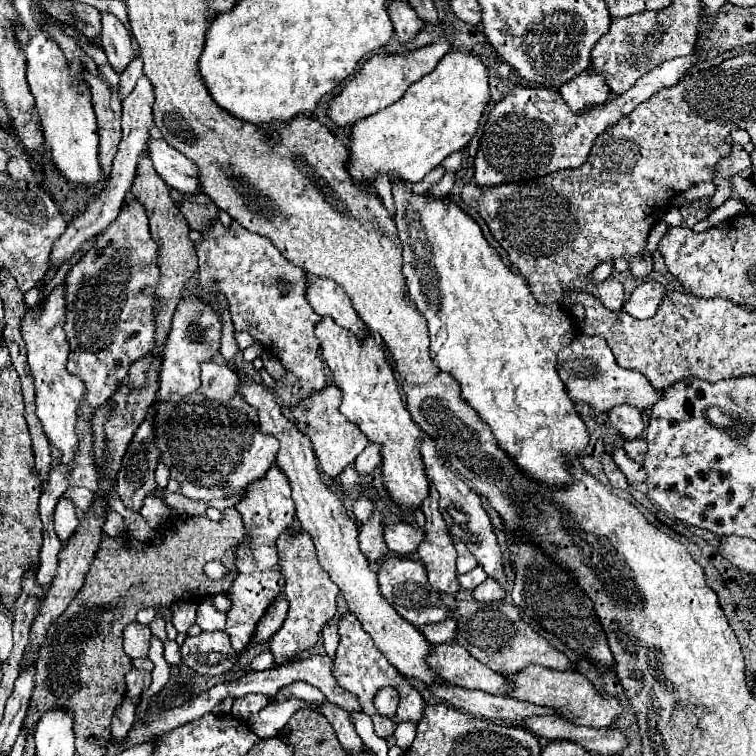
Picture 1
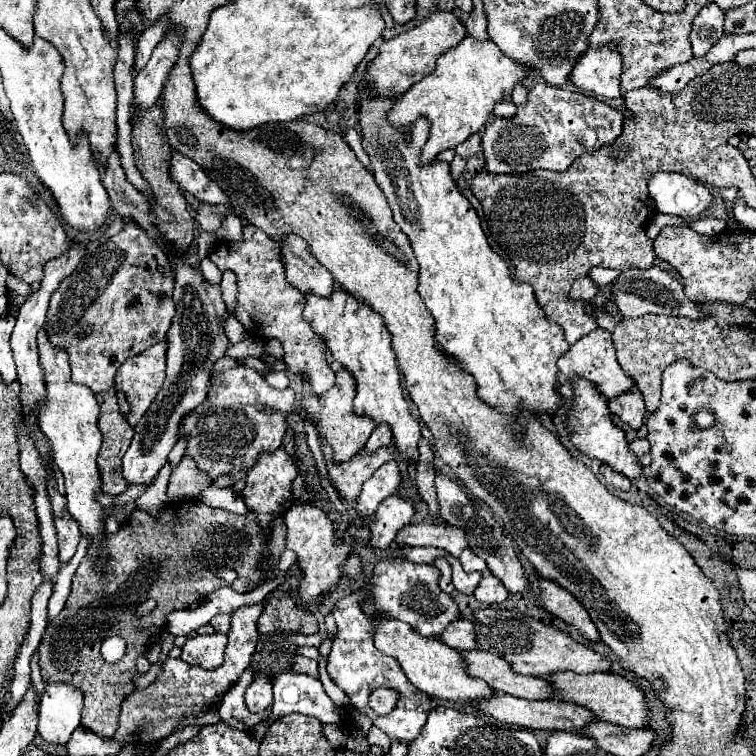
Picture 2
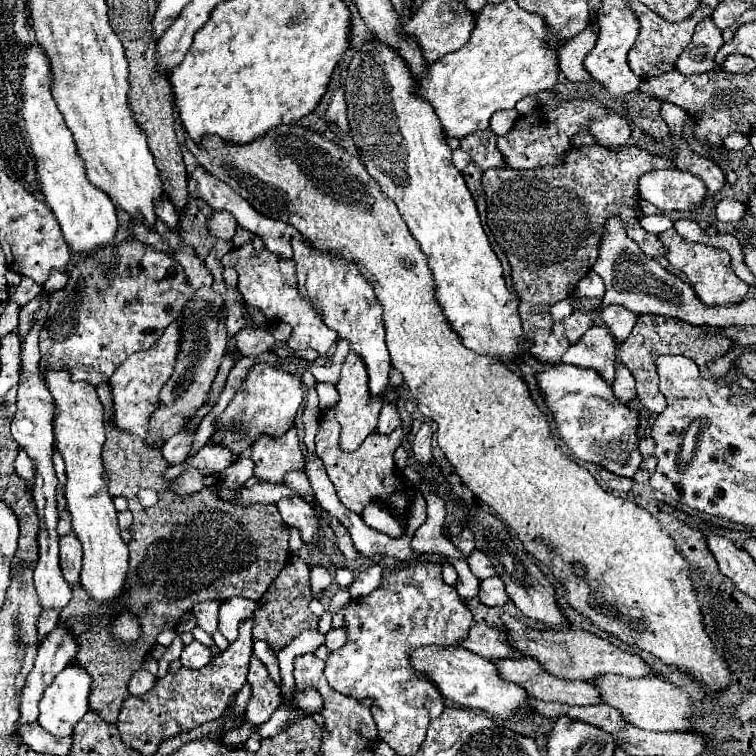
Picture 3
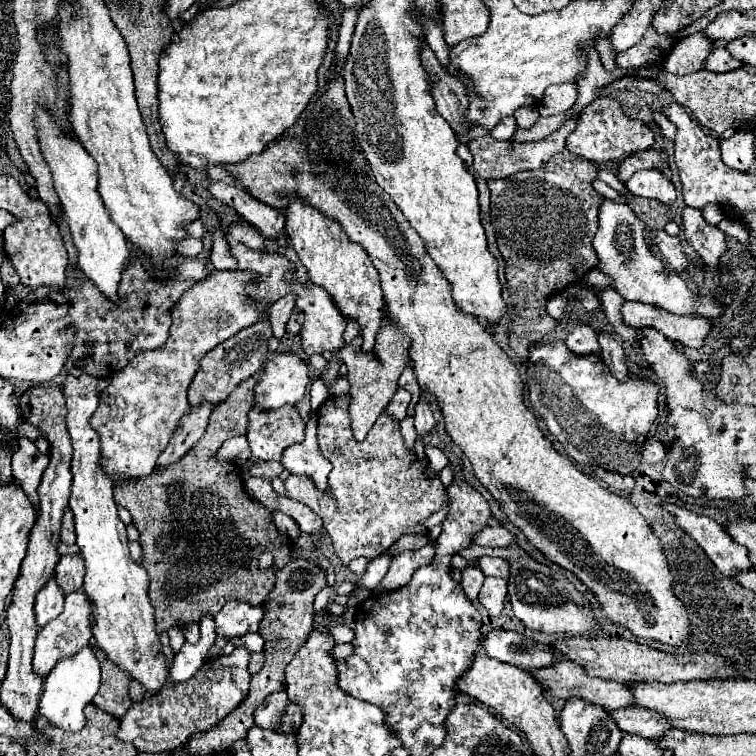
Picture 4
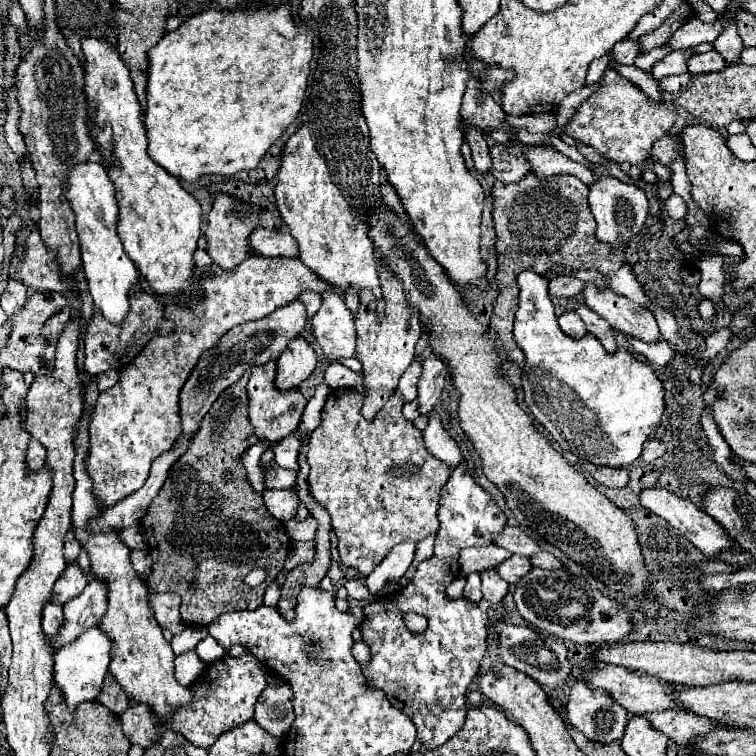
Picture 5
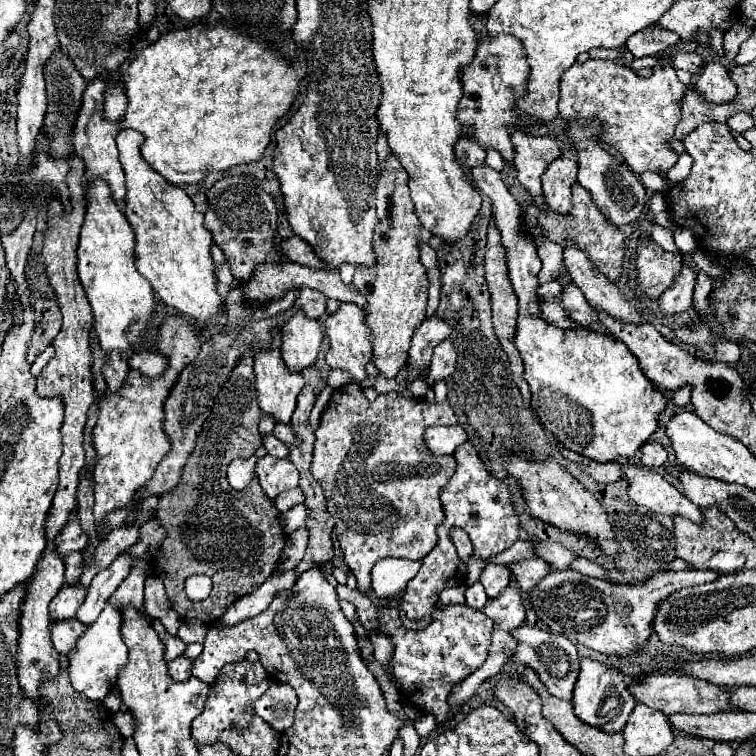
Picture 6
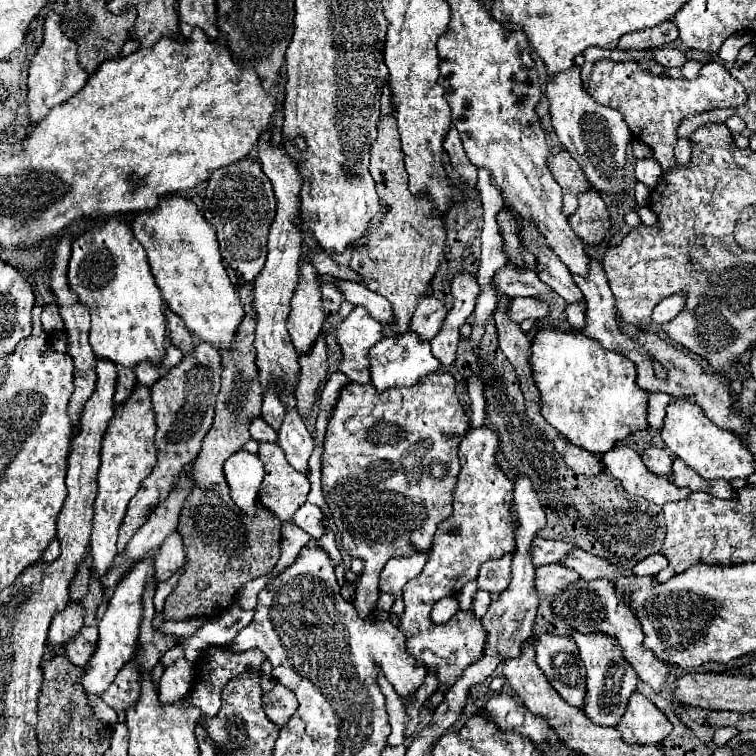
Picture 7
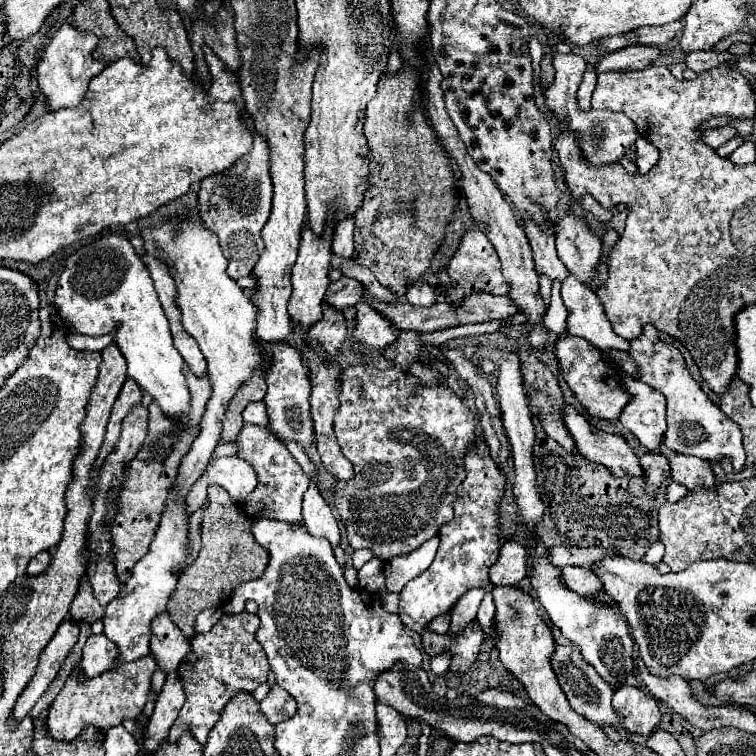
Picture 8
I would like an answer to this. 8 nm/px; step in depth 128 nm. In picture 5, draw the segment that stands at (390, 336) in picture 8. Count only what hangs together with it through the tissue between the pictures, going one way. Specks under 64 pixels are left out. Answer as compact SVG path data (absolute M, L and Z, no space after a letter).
M324 292L322 308L310 320L312 334L322 346L324 356L330 362L356 356L356 328L354 316L344 304L344 296L336 292Z

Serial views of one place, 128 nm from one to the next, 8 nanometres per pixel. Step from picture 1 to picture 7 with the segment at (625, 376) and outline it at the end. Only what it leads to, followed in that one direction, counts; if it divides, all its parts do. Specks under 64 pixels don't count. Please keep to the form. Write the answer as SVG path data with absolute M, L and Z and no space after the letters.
M510 298L510 304L506 308L506 314L512 322L522 322L526 318L532 320L544 320L544 316L550 312L550 306L544 302L538 302L536 298Z

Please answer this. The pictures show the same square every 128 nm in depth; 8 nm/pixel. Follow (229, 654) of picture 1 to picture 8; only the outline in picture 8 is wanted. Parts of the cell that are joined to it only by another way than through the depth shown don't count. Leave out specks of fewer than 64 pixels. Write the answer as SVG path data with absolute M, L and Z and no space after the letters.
M170 674L170 678L166 678L164 688L156 700L154 714L150 716L148 726L146 726L146 738L142 742L142 748L146 752L156 752L160 744L168 738L170 726L178 718L182 704L184 704L182 684L178 682L176 674Z

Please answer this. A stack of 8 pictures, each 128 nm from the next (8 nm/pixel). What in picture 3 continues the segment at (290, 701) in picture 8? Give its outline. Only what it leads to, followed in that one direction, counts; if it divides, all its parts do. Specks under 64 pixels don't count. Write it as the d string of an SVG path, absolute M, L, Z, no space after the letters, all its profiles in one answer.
M258 656L250 658L248 682L254 690L254 698L250 698L250 706L246 706L246 718L252 724L264 724L280 706L282 696L280 688L270 680L268 670Z

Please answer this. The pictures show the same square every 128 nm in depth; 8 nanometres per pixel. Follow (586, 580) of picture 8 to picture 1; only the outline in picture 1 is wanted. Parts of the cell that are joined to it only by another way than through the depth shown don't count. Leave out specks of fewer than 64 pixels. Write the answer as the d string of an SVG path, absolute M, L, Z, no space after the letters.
M456 540L454 546L456 546L456 552L458 552L458 574L466 574L466 572L470 572L472 568L478 566L478 560L476 560L474 554L466 548L464 542Z

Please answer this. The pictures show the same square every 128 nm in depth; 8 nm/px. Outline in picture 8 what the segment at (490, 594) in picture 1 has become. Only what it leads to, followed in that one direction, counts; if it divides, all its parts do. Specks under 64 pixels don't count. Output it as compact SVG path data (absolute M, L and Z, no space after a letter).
M508 540L500 548L500 558L490 568L490 582L514 586L526 576L526 550L522 544Z

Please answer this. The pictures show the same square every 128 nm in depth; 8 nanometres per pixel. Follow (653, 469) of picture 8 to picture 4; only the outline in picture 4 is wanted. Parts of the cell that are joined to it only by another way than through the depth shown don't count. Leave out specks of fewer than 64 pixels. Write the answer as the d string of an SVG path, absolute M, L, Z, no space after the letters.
M648 438L644 442L644 450L642 450L642 456L644 456L644 462L648 464L656 464L660 462L664 456L666 456L666 446L654 438Z

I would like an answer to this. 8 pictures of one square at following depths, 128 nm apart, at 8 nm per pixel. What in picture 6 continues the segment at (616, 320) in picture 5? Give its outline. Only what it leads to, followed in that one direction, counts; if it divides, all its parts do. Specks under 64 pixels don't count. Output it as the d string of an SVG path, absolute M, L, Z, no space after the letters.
M566 238L562 242L564 248L564 266L572 282L584 292L586 300L600 310L606 310L620 322L634 322L640 324L644 318L632 308L618 288L604 278L604 274L594 266L594 262L578 248L578 244L572 238Z

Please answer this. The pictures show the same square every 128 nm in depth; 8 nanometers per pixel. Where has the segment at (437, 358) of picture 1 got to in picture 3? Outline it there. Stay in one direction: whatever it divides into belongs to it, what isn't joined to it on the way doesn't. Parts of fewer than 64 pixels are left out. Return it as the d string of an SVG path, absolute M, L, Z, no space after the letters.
M372 38L364 42L352 56L352 62L346 72L344 90L348 104L346 114L350 122L350 134L358 148L360 160L366 164L368 174L374 176L374 180L378 180L382 192L398 206L400 216L406 220L412 236L418 240L422 252L426 254L430 268L434 272L434 282L438 286L436 298L442 304L448 322L462 336L464 346L480 354L482 350L484 354L496 354L500 356L502 362L514 360L522 352L530 352L538 356L542 362L556 364L570 346L570 342L564 336L564 328L558 326L548 332L538 330L534 346L526 348L518 316L518 298L510 294L506 288L502 276L502 264L494 254L494 250L490 248L474 198L466 186L462 172L458 172L456 166L452 164L452 148L446 142L440 118L434 114L430 102L418 96L418 84L408 68L408 62L398 54L398 50Z

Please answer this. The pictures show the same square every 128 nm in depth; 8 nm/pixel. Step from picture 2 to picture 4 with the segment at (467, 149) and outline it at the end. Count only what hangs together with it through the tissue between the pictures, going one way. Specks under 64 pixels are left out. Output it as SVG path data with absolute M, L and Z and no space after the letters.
M570 116L556 132L552 132L550 136L546 136L540 142L530 142L530 144L520 144L514 140L506 140L506 142L498 142L494 140L490 134L476 138L468 144L472 156L474 156L474 170L490 180L490 178L508 178L510 174L516 174L520 170L536 170L540 166L544 166L556 152L562 152L566 148L566 136L576 128L576 116Z

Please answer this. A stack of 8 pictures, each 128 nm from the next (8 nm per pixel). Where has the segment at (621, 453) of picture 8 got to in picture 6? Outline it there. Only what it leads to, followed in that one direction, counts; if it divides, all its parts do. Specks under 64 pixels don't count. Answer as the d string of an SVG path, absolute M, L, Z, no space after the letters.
M622 464L624 478L628 480L628 496L658 514L680 514L690 520L702 520L700 508L694 506L684 494L668 484L662 474L648 470L640 464Z

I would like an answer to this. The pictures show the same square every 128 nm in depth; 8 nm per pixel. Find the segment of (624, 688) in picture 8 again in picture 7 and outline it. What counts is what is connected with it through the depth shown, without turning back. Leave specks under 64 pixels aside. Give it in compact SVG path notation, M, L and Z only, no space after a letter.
M634 692L616 730L628 744L658 744L670 734L672 724L648 698Z

